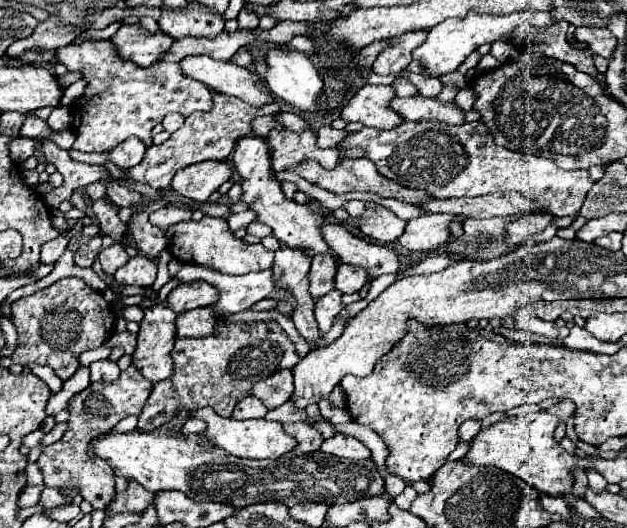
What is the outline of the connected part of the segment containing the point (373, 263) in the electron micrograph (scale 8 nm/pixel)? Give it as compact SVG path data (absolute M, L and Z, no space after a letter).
M332 223L322 227L322 235L330 249L336 251L336 255L342 259L342 263L360 265L368 273L368 285L360 289L360 297L363 299L368 294L370 283L384 275L384 273L396 273L400 271L400 257L388 247L380 243L370 243L366 239L360 239L352 233L348 233L344 227Z

